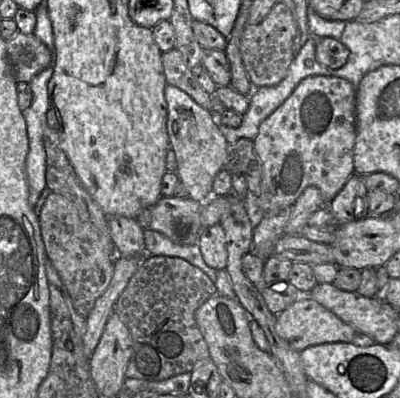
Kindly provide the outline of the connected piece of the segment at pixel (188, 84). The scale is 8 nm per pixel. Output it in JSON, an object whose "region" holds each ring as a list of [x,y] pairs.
{"region":[[[175,48],[161,54],[167,84],[186,92],[197,104],[211,111],[209,94],[194,79],[182,56]]]}

